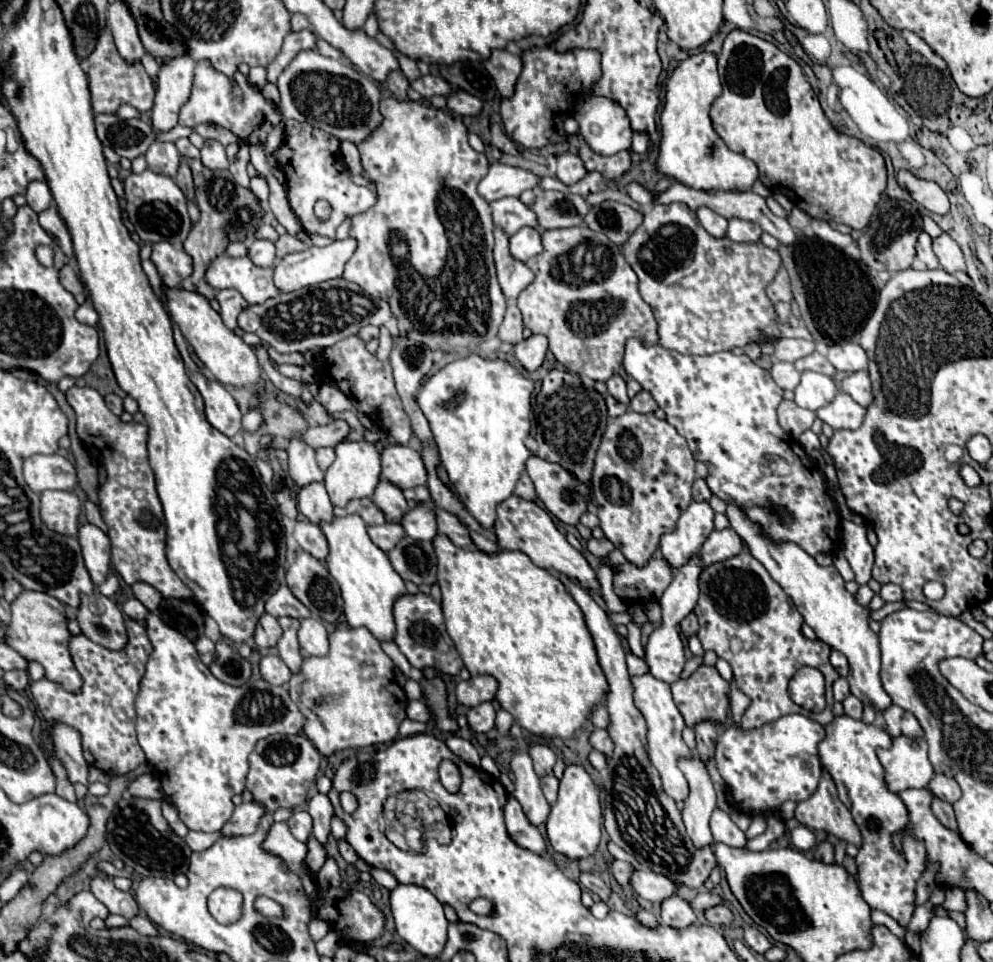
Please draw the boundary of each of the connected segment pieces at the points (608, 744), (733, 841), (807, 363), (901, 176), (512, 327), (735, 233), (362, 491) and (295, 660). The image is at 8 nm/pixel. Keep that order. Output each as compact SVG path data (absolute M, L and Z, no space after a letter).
M595 728L595 730L591 732L591 736L589 736L589 742L591 742L591 746L593 746L595 750L599 750L599 752L603 752L603 754L607 754L607 756L613 752L613 742L611 742L607 730Z
M717 808L713 814L711 814L711 832L713 832L713 840L715 842L723 842L731 848L745 848L747 846L747 836L743 830L739 830L731 816Z
M815 350L813 354L809 354L809 356L805 356L805 358L799 358L799 360L795 362L795 366L797 366L799 372L803 372L803 370L813 370L813 372L821 372L821 374L827 374L827 376L835 376L835 374L837 374L835 366L833 366L833 364L823 356L823 352L819 352L819 350Z
M899 170L897 182L899 182L901 188L909 190L913 200L917 200L929 212L937 212L937 214L947 214L949 212L947 194L939 188L937 182L919 178L913 172L909 172L909 170Z
M509 304L507 310L505 310L505 318L503 318L501 326L499 326L499 338L505 340L505 342L517 344L517 342L523 340L521 332L523 332L521 312L519 312L519 308L515 304Z
M731 218L729 228L727 228L727 236L735 242L757 242L761 232L763 232L761 226L749 220L741 220L741 218Z
M349 440L341 442L335 448L335 462L329 466L325 472L325 488L329 492L329 498L337 506L345 506L353 498L363 498L363 496L373 496L375 486L379 484L381 478L381 452L373 442L367 440Z
M281 616L277 620L279 620L281 628L283 628L283 636L281 636L279 644L277 644L279 656L291 668L291 672L297 672L301 662L303 662L303 656L299 652L299 642L297 642L297 630L299 630L301 620L299 618L289 618L289 616Z

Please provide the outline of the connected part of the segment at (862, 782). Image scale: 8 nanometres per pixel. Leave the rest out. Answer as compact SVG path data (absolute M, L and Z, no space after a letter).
M837 716L825 726L825 738L819 744L821 764L829 770L837 784L839 800L849 808L853 822L861 830L861 848L855 856L859 866L857 880L865 902L873 910L881 910L897 920L903 928L909 926L911 916L917 908L915 888L917 880L927 868L927 850L923 840L917 836L901 836L901 850L893 844L893 834L903 832L909 826L909 812L899 794L891 792L885 782L885 770L877 758L879 748L889 748L891 736L873 724L853 720L849 716Z

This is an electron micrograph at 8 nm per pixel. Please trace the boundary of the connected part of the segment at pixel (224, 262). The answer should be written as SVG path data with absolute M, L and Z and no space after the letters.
M223 254L213 260L205 278L217 290L239 290L249 304L261 304L281 294L273 282L273 268L255 266L249 256L231 260L227 254Z

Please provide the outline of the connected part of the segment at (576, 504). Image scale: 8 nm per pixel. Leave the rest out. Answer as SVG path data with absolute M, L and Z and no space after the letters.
M537 456L527 460L527 474L531 476L537 496L543 506L569 526L579 524L579 516L587 510L587 488L573 478L573 474L561 470L561 466L545 462Z

